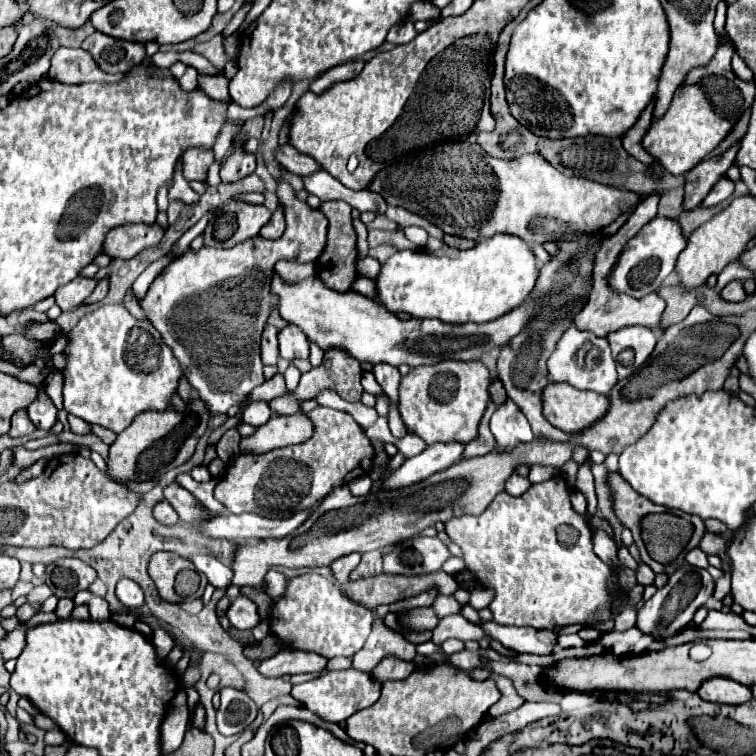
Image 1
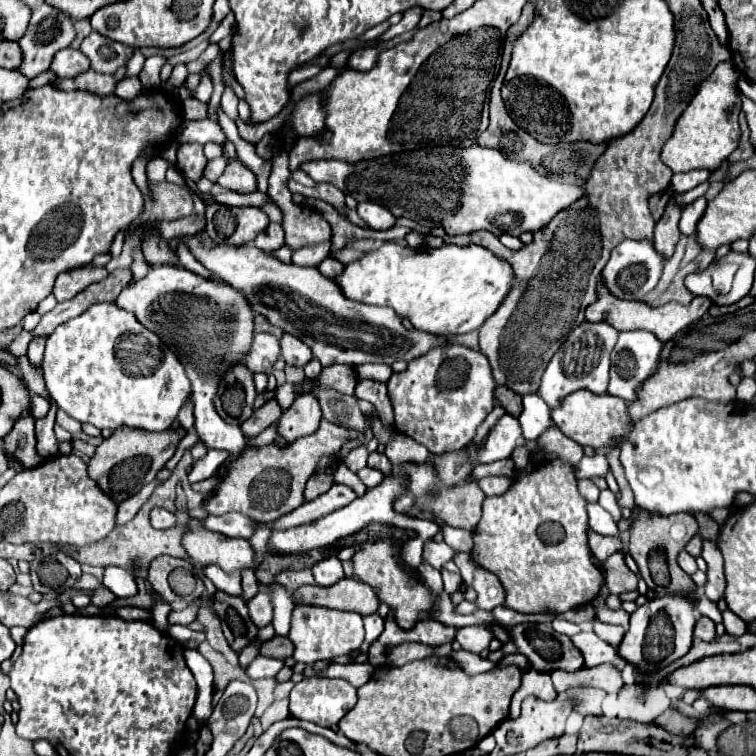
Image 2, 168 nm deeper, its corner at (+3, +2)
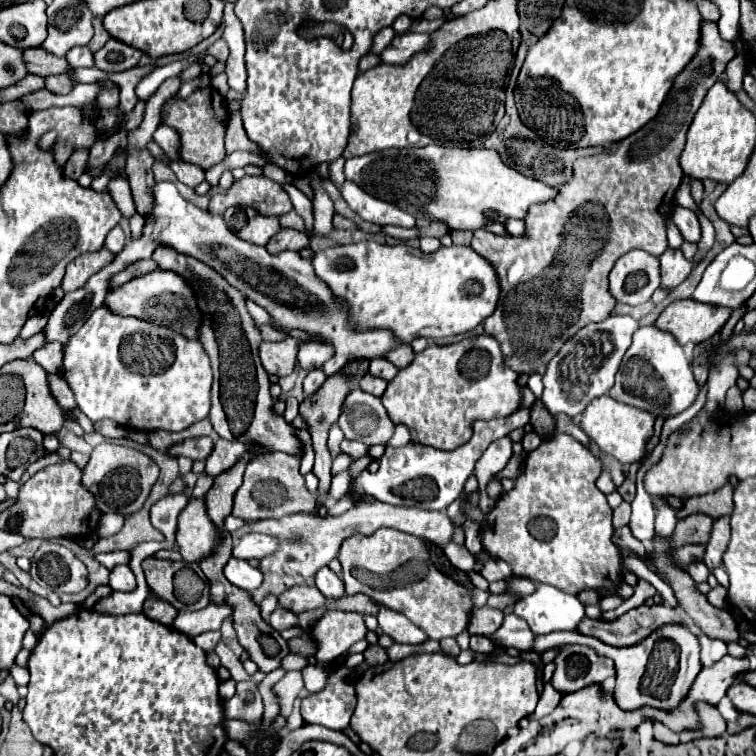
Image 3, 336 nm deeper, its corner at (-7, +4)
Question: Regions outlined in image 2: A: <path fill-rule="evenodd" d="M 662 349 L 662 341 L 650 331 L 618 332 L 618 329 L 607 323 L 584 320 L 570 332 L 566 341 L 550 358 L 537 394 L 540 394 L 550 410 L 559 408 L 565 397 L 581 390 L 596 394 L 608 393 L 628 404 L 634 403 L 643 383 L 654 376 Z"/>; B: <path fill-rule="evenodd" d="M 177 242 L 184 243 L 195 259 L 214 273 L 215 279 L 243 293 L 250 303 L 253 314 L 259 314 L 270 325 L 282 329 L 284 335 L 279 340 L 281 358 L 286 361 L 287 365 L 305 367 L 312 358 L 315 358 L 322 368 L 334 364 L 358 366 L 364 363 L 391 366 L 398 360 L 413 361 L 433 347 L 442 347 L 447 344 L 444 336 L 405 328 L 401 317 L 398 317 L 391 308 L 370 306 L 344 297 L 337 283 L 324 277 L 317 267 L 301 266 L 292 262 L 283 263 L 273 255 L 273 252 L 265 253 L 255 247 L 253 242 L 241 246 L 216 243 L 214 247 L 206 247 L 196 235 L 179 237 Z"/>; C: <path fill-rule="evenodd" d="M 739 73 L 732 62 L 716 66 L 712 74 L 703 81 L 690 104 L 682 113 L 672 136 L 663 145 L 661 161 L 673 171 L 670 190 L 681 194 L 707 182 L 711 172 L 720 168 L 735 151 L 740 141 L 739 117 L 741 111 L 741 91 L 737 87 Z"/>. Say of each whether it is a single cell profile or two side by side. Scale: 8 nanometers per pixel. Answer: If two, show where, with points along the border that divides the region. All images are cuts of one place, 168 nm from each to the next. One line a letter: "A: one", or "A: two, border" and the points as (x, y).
A: two, border (619, 332), (610, 354), (607, 392)
B: two, border (284, 334), (289, 332), (297, 336), (311, 350), (314, 357)
C: two, border (710, 172), (700, 168), (673, 174)

